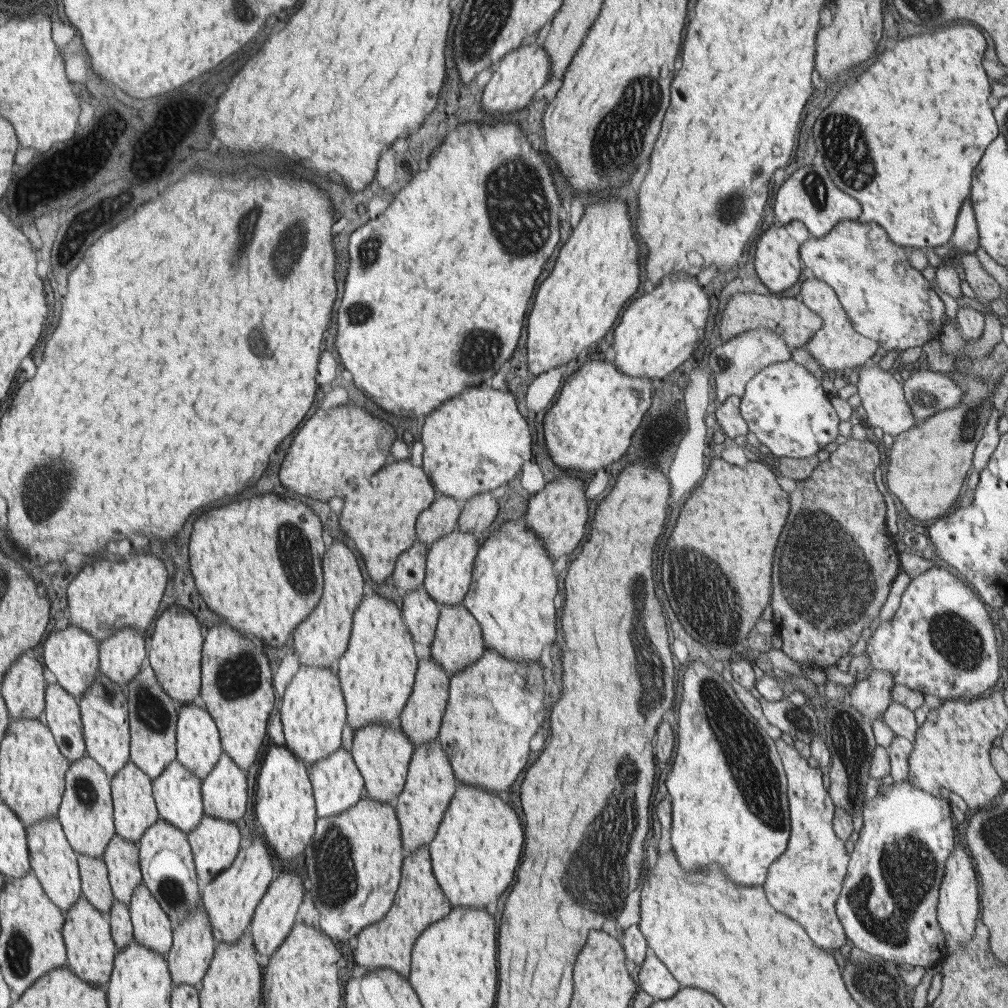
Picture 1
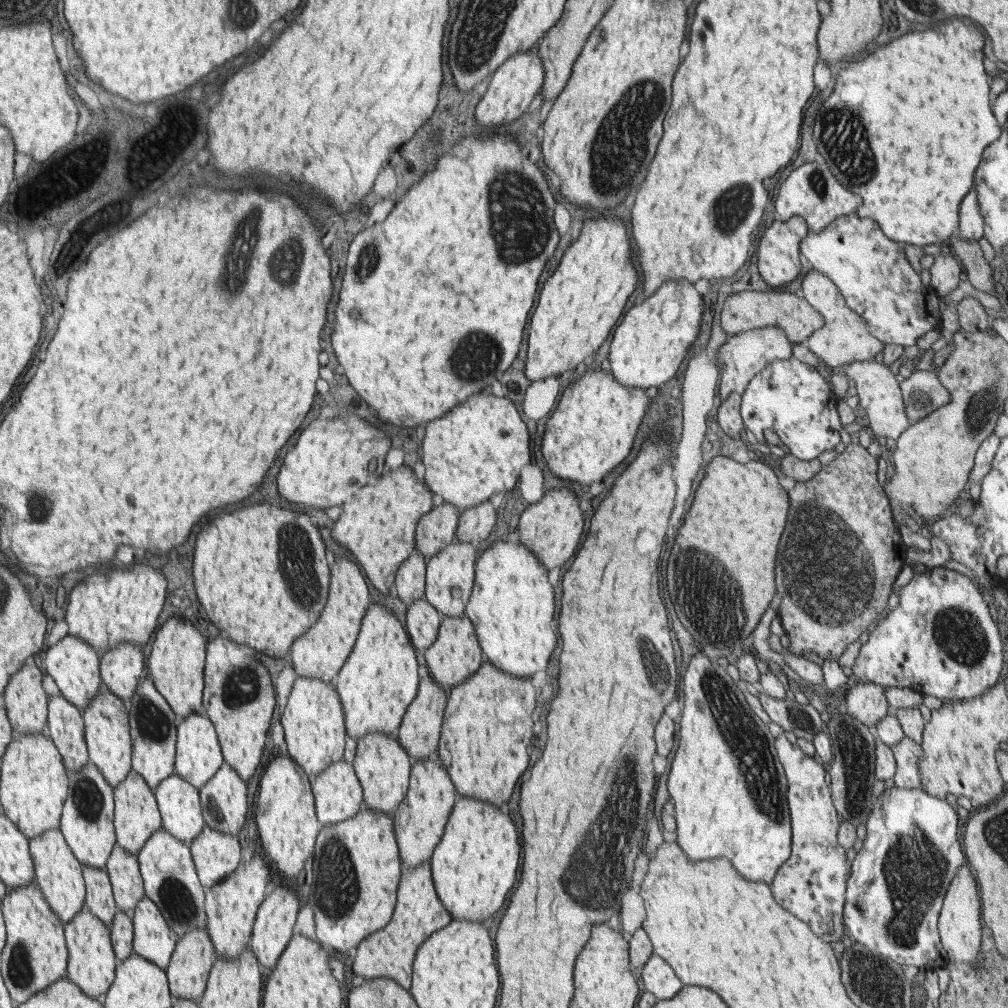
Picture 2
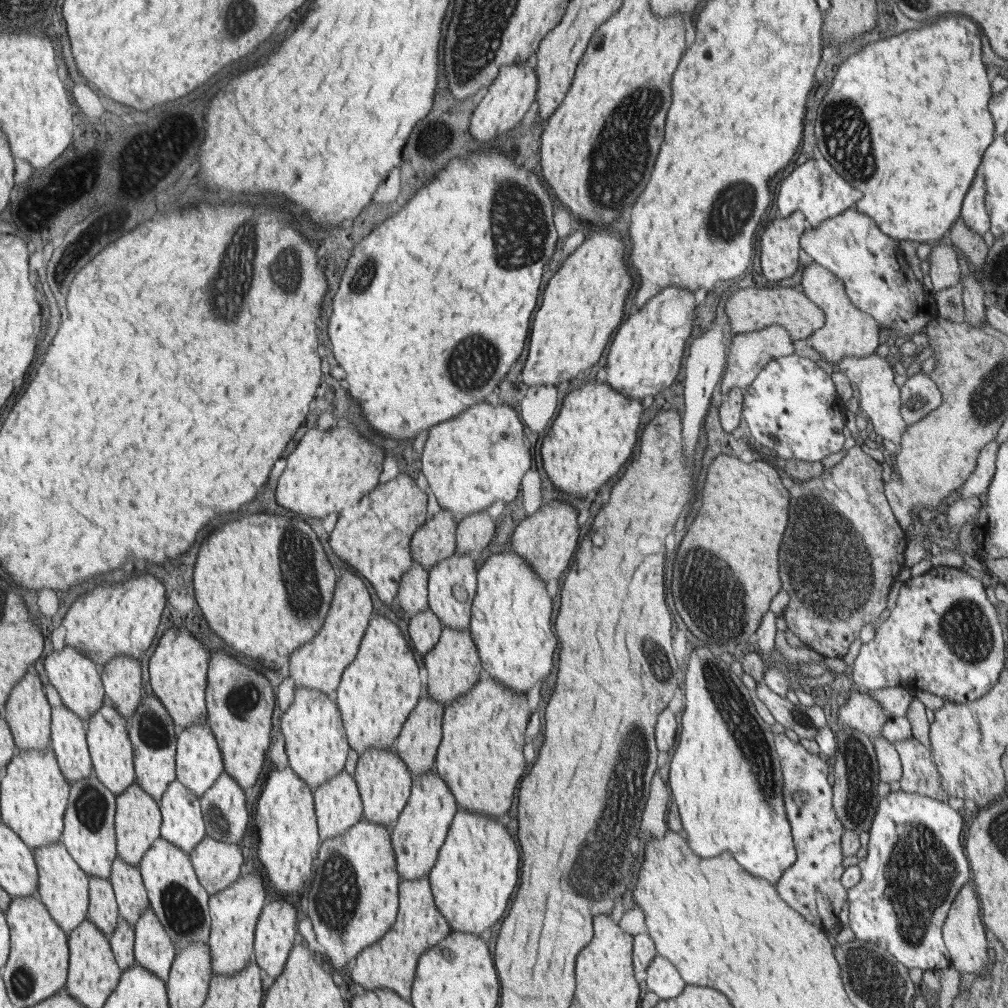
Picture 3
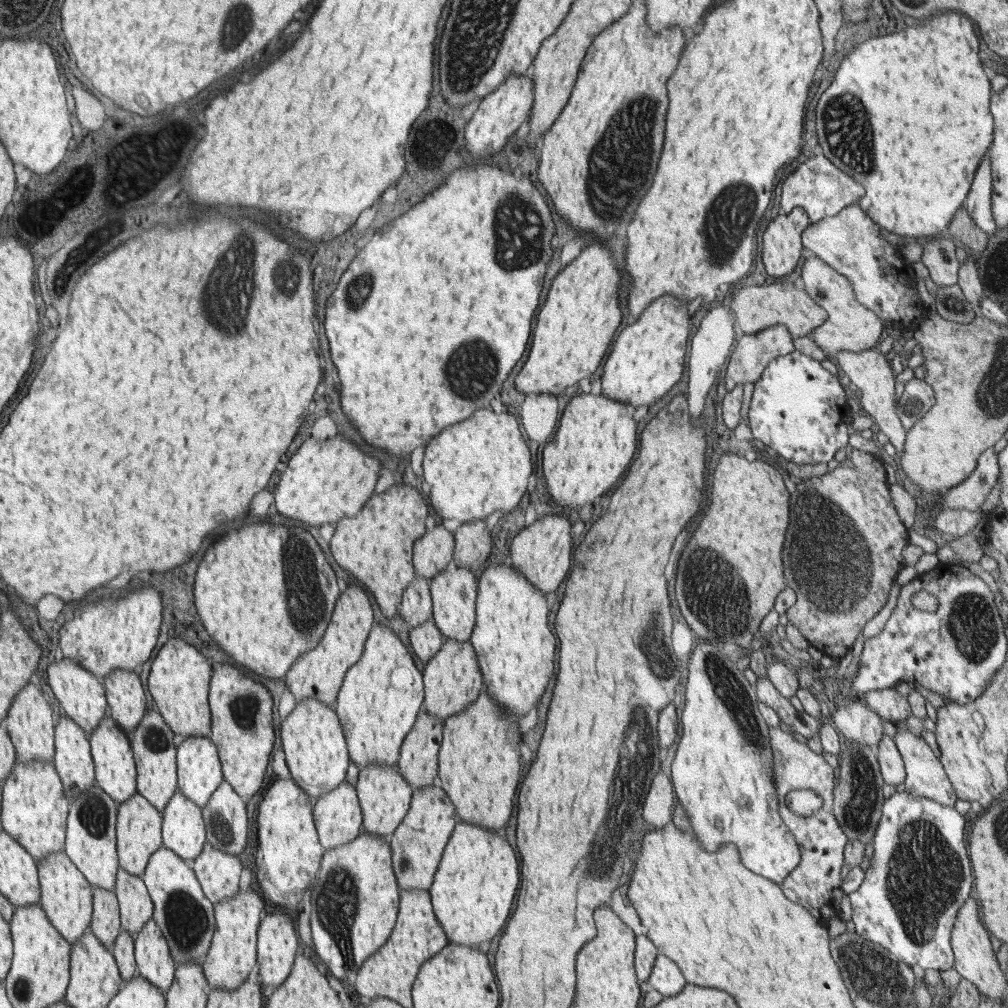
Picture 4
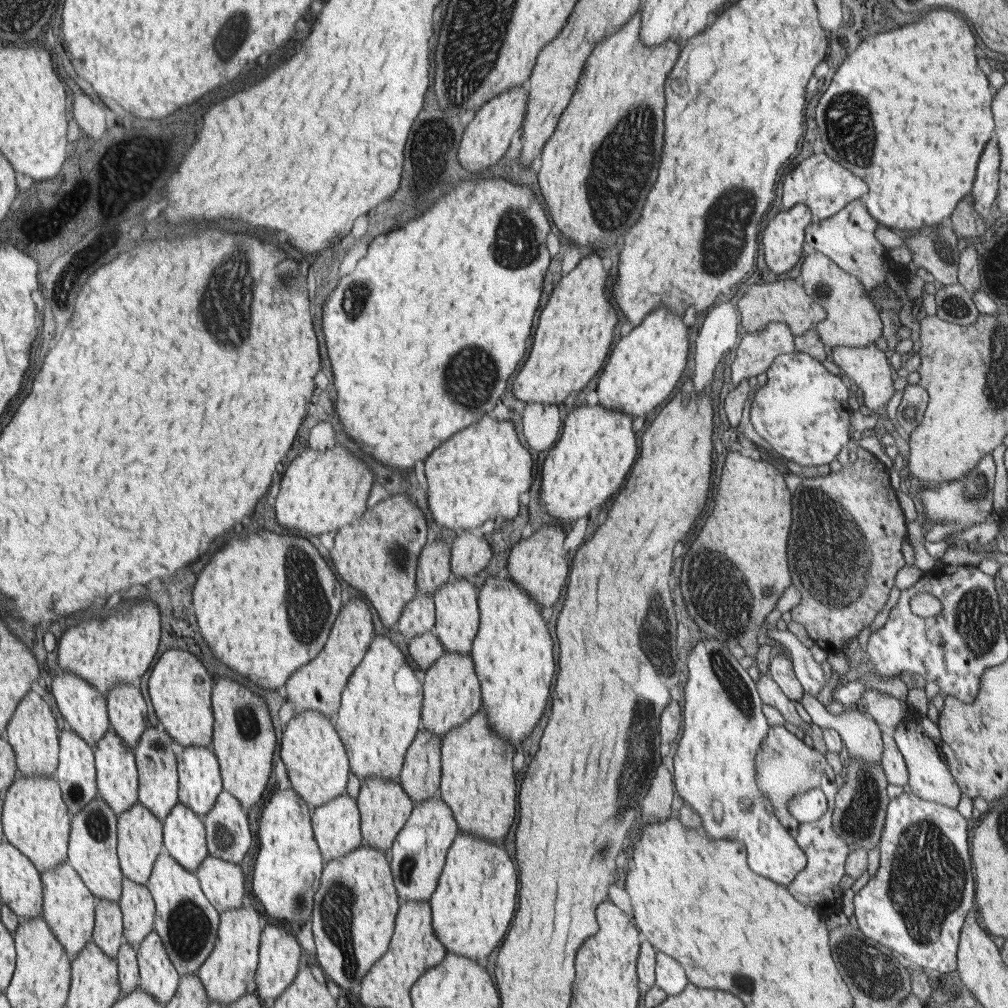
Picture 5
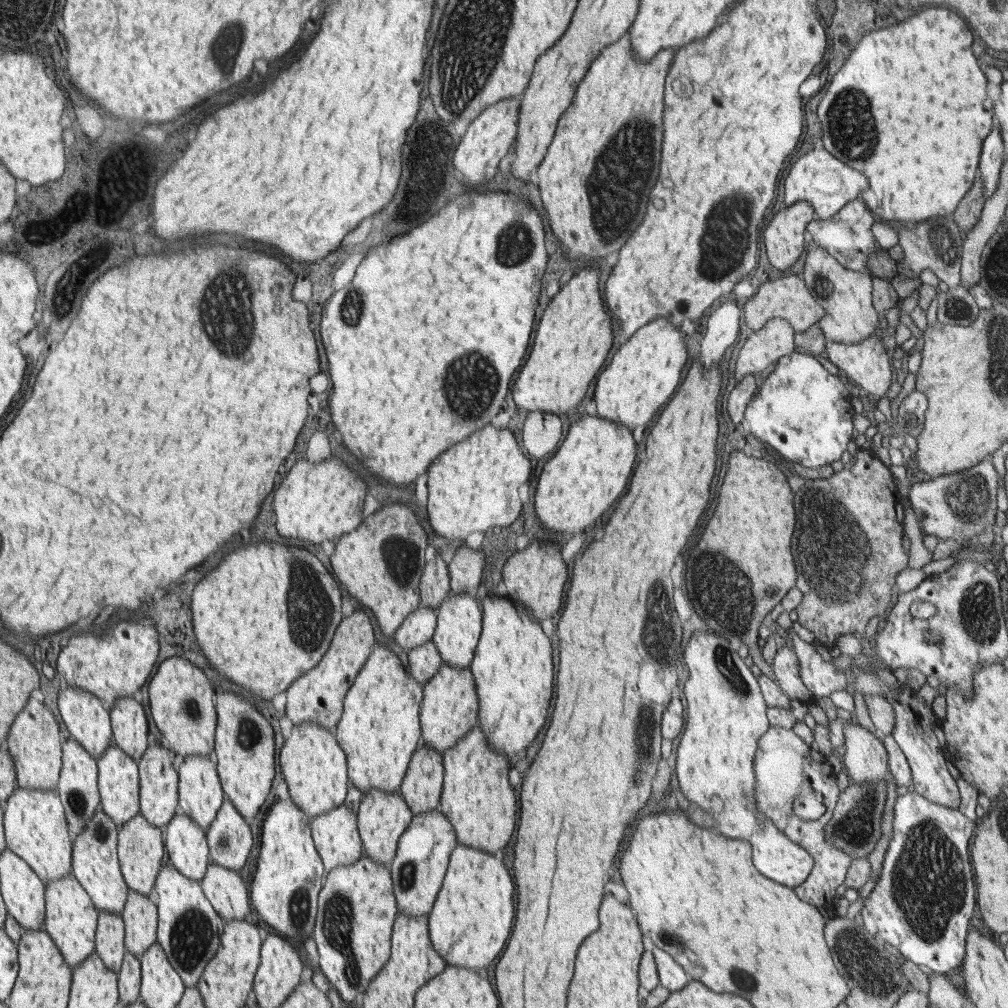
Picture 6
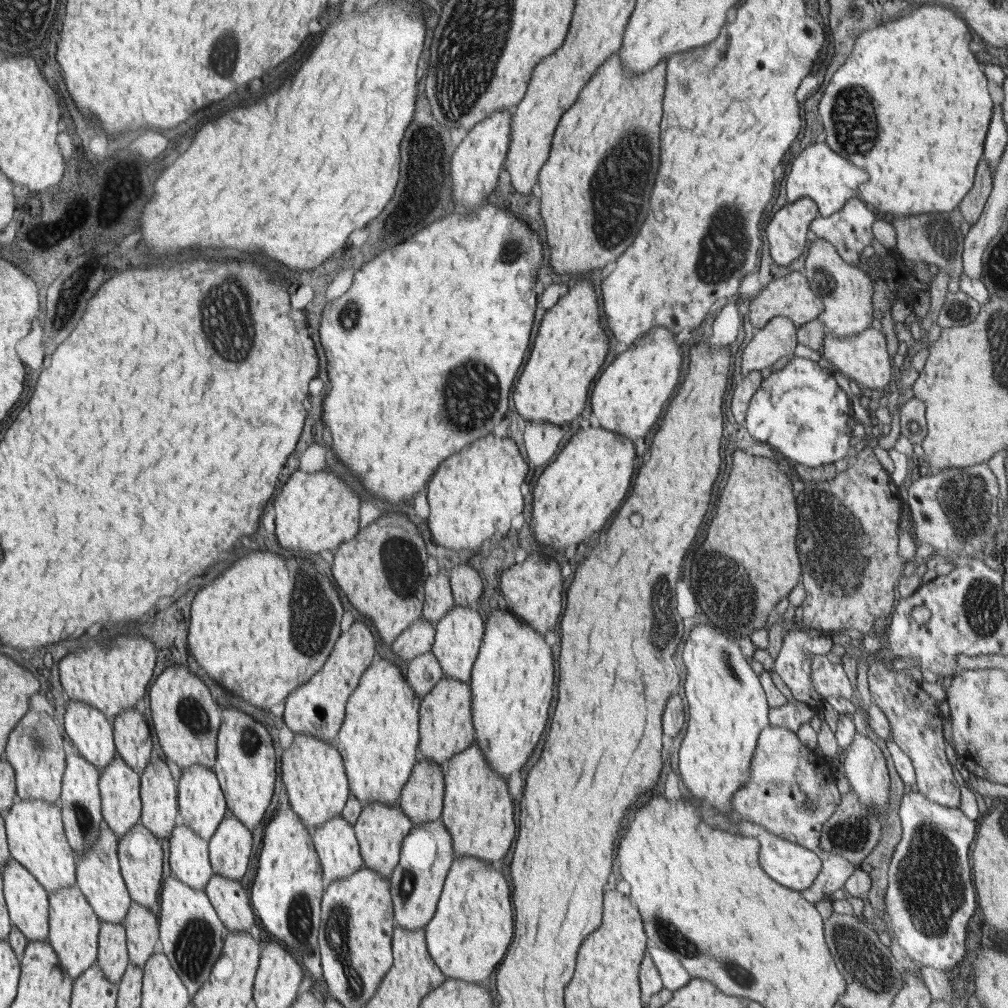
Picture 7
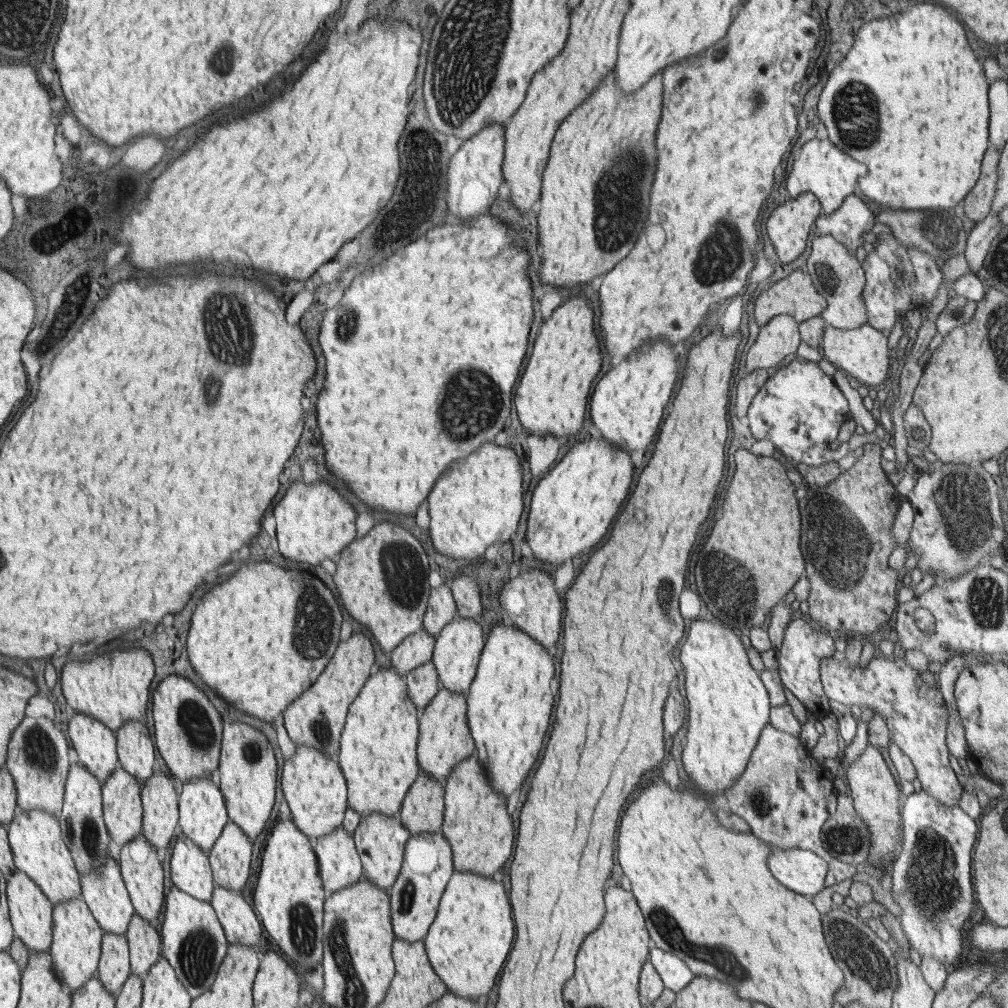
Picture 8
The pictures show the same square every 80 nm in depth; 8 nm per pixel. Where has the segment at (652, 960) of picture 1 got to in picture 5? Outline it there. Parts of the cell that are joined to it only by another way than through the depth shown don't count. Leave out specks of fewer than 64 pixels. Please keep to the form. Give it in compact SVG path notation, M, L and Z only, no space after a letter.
M657 951L655 956L654 986L670 995L680 994L689 984L688 977L682 965L671 956Z

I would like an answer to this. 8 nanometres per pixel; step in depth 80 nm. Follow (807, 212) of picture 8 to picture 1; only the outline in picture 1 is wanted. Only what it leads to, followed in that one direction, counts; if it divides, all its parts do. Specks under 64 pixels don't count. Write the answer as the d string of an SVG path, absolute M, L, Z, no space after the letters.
M799 220L788 222L787 225L775 223L760 236L754 254L754 268L758 278L773 294L781 293L798 282L800 274L803 274L802 266L800 266L799 248L809 237L809 230Z

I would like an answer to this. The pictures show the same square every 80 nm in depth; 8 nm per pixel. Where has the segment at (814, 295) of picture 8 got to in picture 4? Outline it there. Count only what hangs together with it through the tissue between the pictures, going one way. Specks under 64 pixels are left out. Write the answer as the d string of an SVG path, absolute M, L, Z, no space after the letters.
M780 280L780 284L748 286L736 288L738 292L728 298L735 314L736 328L745 334L752 334L764 330L769 326L784 325L793 339L806 336L827 317L827 312L810 298L810 295L799 283Z

